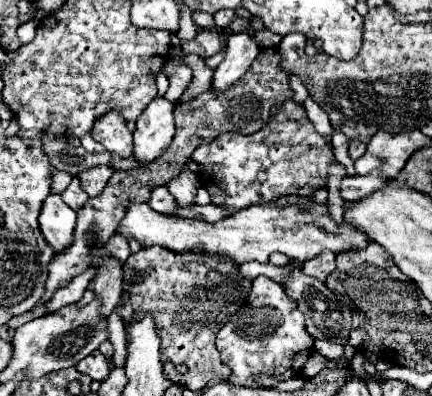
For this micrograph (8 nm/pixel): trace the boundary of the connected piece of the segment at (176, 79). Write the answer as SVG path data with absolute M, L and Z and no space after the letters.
M165 64L163 68L169 74L169 90L165 92L165 98L169 98L171 102L177 102L181 98L181 94L185 92L185 88L189 86L191 78L193 78L193 70L185 64L175 66L175 64Z

